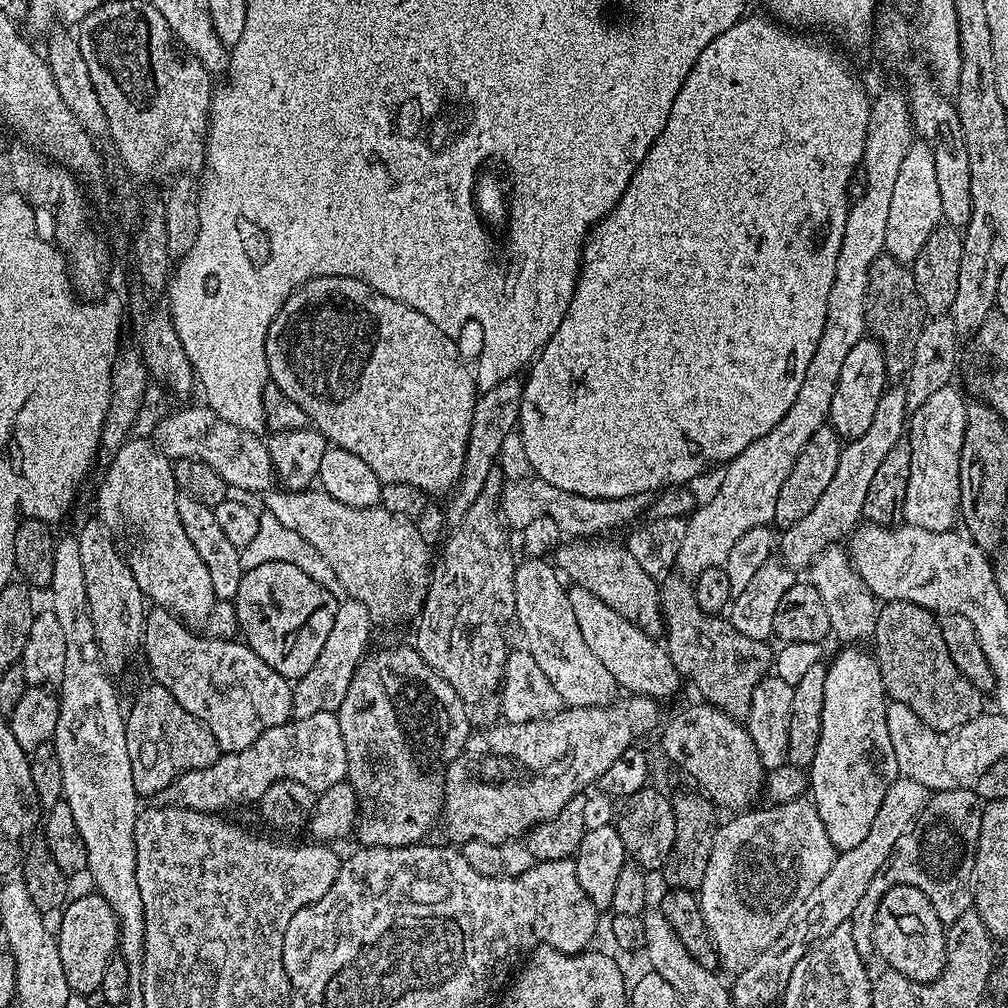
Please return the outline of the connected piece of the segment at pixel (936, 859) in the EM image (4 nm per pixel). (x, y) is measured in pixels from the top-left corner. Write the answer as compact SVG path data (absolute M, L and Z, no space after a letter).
M971 788L933 791L929 795L928 805L900 835L887 864L878 874L874 874L870 886L866 886L866 894L862 894L862 899L854 910L850 923L854 946L858 946L860 956L868 958L876 951L872 935L878 902L882 902L886 890L890 890L895 884L927 886L933 893L940 892L938 904L941 909L948 908L951 904L956 910L973 907L972 871L978 850L978 834L982 830L983 813L984 804L979 794Z

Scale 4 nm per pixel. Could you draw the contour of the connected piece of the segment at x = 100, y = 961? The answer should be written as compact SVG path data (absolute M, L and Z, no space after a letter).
M98 894L69 899L60 920L60 932L55 933L58 958L62 958L62 971L66 973L69 989L77 996L91 997L99 993L102 974L113 956L117 955L120 943L120 924L114 910Z

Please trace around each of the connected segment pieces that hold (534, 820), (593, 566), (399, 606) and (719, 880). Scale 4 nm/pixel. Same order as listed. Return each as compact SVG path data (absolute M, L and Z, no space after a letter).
M624 694L607 706L565 706L547 720L525 724L500 722L497 728L488 728L485 732L473 731L458 758L451 760L444 771L442 829L452 839L449 841L460 846L467 840L505 844L507 840L523 837L539 824L554 819L574 797L585 791L583 788L587 784L595 785L600 776L606 774L614 762L618 762L622 750L633 747L643 732L661 723L660 708L661 705L651 696Z
M568 538L555 549L554 564L571 583L590 590L606 606L620 612L632 624L636 624L646 635L659 637L665 631L666 621L660 607L660 584L657 577L646 574L642 566L630 554L623 543L611 544L608 538Z
M272 490L263 497L267 515L278 518L282 526L286 526L302 534L326 562L330 562L330 570L338 574L338 582L342 582L344 596L350 600L362 602L370 614L370 618L377 625L396 624L399 620L408 620L419 617L421 608L424 607L424 599L428 593L428 581L430 579L430 560L428 564L428 552L430 546L418 534L415 523L404 516L390 514L382 506L374 508L359 508L358 506L346 506L346 502L338 502L329 492L323 490L305 490L302 492L290 492L287 490Z
M801 798L785 804L753 807L741 811L733 820L728 820L716 829L710 862L702 880L698 895L702 918L710 930L710 938L716 947L723 971L739 974L787 930L797 916L804 911L806 898L818 890L818 882L830 874L838 855L835 846L818 818L818 810L811 799Z

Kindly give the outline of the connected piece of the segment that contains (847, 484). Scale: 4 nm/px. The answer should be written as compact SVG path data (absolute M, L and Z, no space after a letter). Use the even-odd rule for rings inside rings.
M904 386L885 387L882 398L878 398L878 407L874 409L874 422L862 438L847 441L841 447L838 458L838 470L834 470L834 478L822 498L799 522L794 526L783 529L778 540L778 556L783 563L793 570L807 569L808 565L822 554L822 550L839 545L845 538L851 537L861 523L866 502L866 489L874 479L882 458L886 458L891 448L900 440L905 439L906 425L910 419L910 411L906 404L906 388ZM844 536L844 537L843 537ZM840 539L842 539L840 541Z

